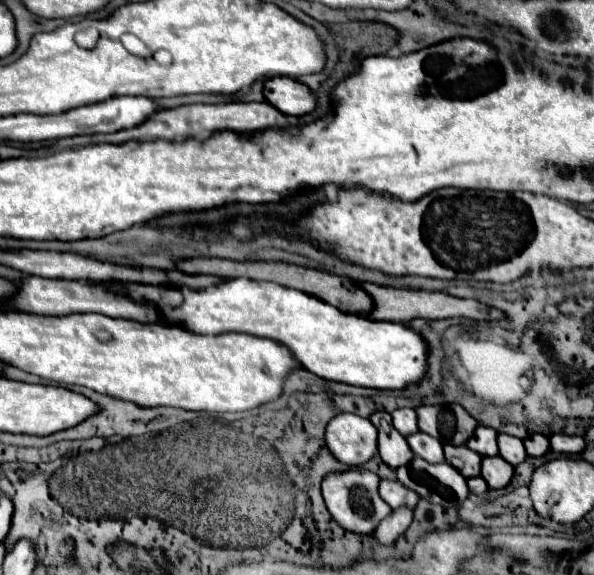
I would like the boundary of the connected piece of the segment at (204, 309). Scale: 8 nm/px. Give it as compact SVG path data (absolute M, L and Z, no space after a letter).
M239 277L229 279L221 285L211 285L207 289L182 287L185 303L177 308L163 303L162 292L157 286L133 281L103 281L101 287L119 297L155 303L161 317L165 317L165 323L169 321L171 325L183 327L197 335L237 331L273 339L285 345L303 369L329 381L373 389L403 389L427 375L427 345L423 337L413 329L403 327L401 323L371 321L361 315L341 313L339 309L333 309L323 301L313 301L313 297L297 293L297 289L285 289L269 281L249 281L245 277Z

